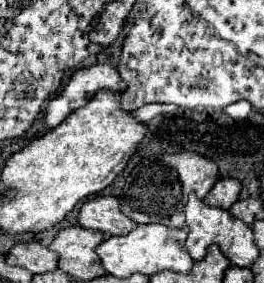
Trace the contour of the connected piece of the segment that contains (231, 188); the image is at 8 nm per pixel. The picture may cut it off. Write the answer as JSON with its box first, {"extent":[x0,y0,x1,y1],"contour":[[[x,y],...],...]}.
{"extent":[205,178,241,208],"contour":[[[219,178],[211,192],[205,196],[205,202],[209,206],[219,206],[219,208],[229,208],[241,192],[241,182],[235,178]]]}

